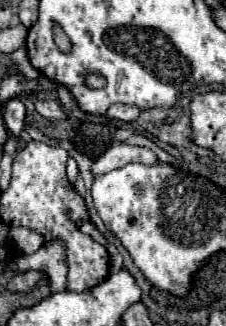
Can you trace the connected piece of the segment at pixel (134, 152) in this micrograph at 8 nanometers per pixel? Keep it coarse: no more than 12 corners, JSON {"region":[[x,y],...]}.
{"region":[[112,145],[94,161],[92,173],[120,169],[128,163],[154,165],[152,149]]}

